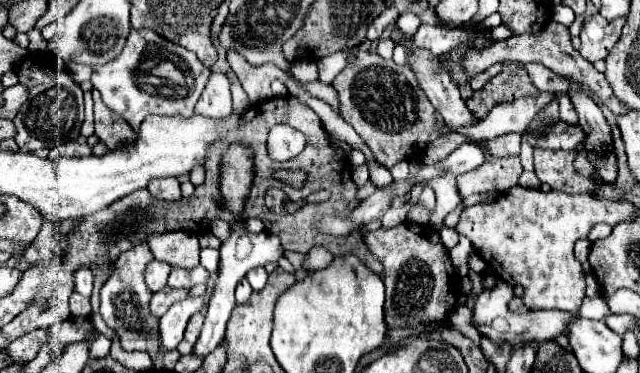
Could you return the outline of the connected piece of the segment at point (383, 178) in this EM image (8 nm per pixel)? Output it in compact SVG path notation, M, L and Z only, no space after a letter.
M366 161L366 164L369 167L370 179L377 187L387 186L393 181L390 172L387 169L383 169L383 166L377 161Z

